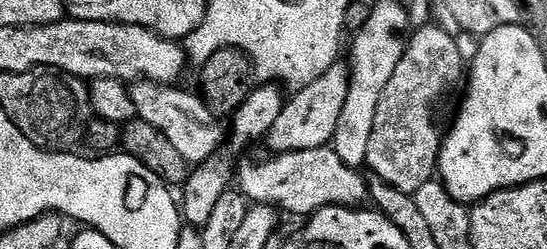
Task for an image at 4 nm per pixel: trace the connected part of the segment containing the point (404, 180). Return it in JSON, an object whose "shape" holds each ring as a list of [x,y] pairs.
{"shape":[[[428,24],[426,26],[418,27],[406,39],[403,55],[401,56],[401,64],[397,64],[397,72],[393,72],[393,76],[389,79],[389,84],[385,84],[385,90],[381,92],[381,102],[377,104],[377,120],[373,120],[373,136],[369,139],[369,156],[367,157],[367,166],[372,169],[380,178],[382,183],[395,188],[401,188],[401,192],[414,196],[417,188],[421,188],[421,184],[432,181],[436,177],[439,168],[439,148],[441,145],[441,130],[439,134],[439,126],[435,123],[435,105],[442,100],[447,94],[447,89],[454,84],[465,74],[465,62],[463,66],[463,54],[459,51],[459,42],[446,30],[443,26],[435,26],[435,24]]]}

